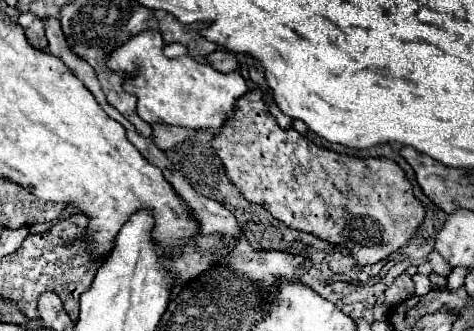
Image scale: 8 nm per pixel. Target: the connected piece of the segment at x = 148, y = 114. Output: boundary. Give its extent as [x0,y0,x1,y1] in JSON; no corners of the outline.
[107,29,247,129]

